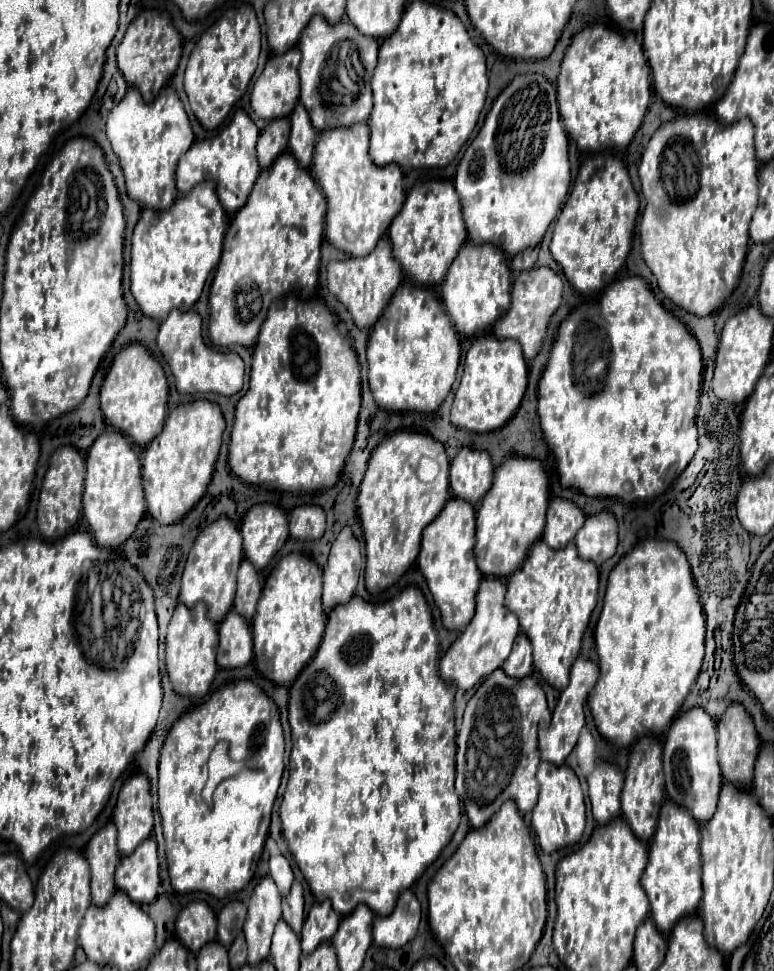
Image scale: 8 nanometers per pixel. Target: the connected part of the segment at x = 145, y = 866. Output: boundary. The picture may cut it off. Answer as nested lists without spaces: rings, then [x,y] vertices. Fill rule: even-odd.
[[[149,836],[143,840],[143,844],[139,844],[139,848],[135,848],[131,856],[123,856],[119,860],[115,884],[137,904],[149,904],[155,900],[159,888],[159,858],[155,838]]]

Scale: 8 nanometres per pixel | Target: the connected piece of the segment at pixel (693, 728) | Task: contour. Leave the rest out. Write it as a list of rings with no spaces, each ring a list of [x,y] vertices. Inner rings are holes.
[[[691,708],[673,720],[665,734],[663,772],[665,790],[673,802],[685,806],[697,822],[713,816],[723,776],[717,762],[717,722],[703,708]]]

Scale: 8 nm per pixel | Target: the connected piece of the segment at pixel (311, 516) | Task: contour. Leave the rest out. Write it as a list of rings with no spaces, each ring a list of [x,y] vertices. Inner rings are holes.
[[[303,504],[289,514],[291,536],[299,540],[317,540],[325,530],[325,512],[321,506]]]

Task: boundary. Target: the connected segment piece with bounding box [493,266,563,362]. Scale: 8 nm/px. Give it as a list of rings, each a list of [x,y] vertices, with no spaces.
[[[539,266],[539,268],[533,268],[531,272],[519,272],[519,276],[515,276],[513,288],[511,288],[511,308],[507,310],[505,316],[501,316],[495,322],[493,334],[497,338],[519,340],[519,344],[523,348],[523,356],[529,362],[531,358],[535,358],[535,354],[541,348],[541,340],[543,340],[547,322],[561,304],[561,292],[563,292],[561,274],[553,272],[549,266]]]

